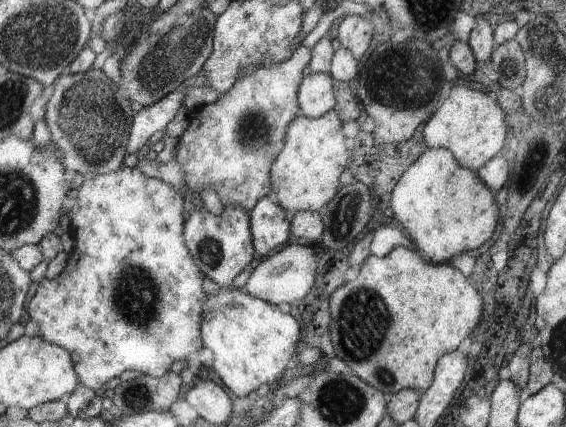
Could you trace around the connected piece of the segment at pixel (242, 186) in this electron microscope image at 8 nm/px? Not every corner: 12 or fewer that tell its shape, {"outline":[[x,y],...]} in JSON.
{"outline":[[313,48],[197,108],[177,156],[249,212],[301,114]]}

